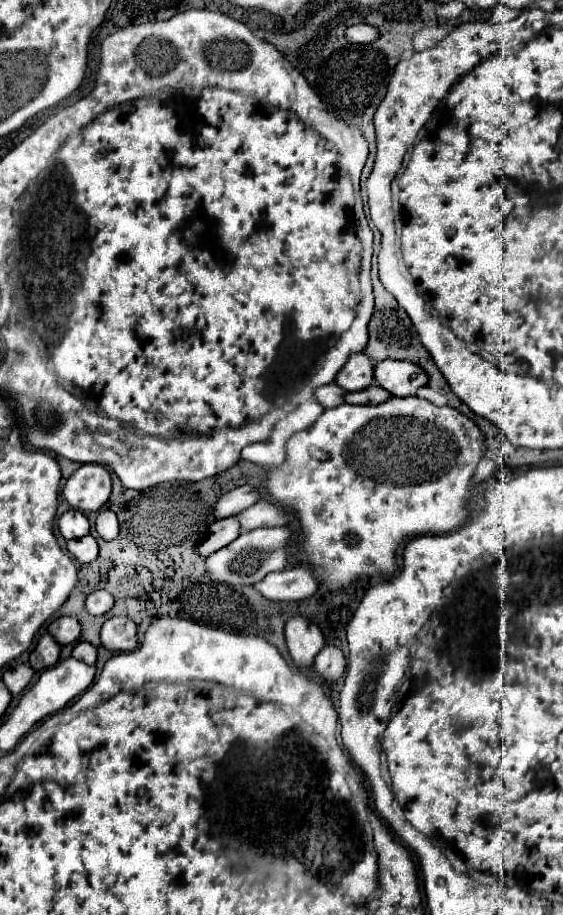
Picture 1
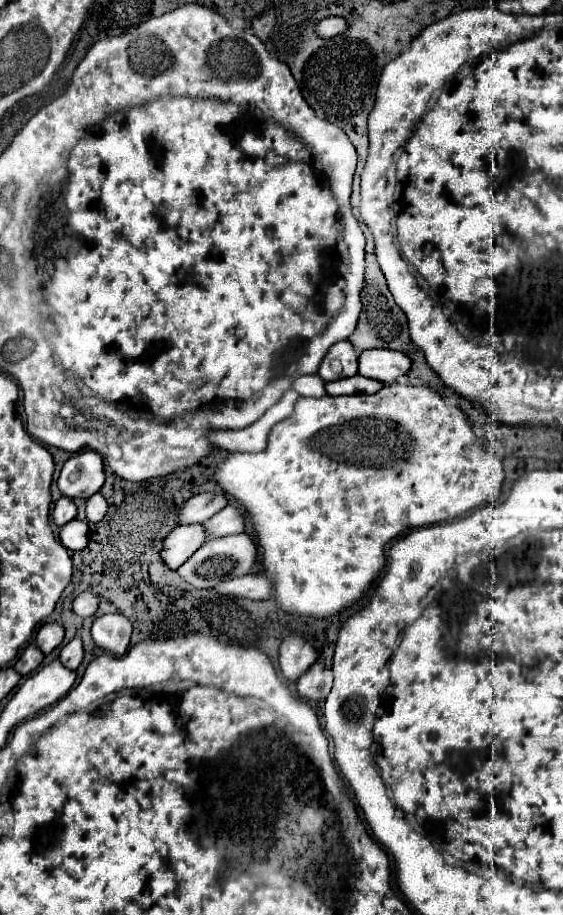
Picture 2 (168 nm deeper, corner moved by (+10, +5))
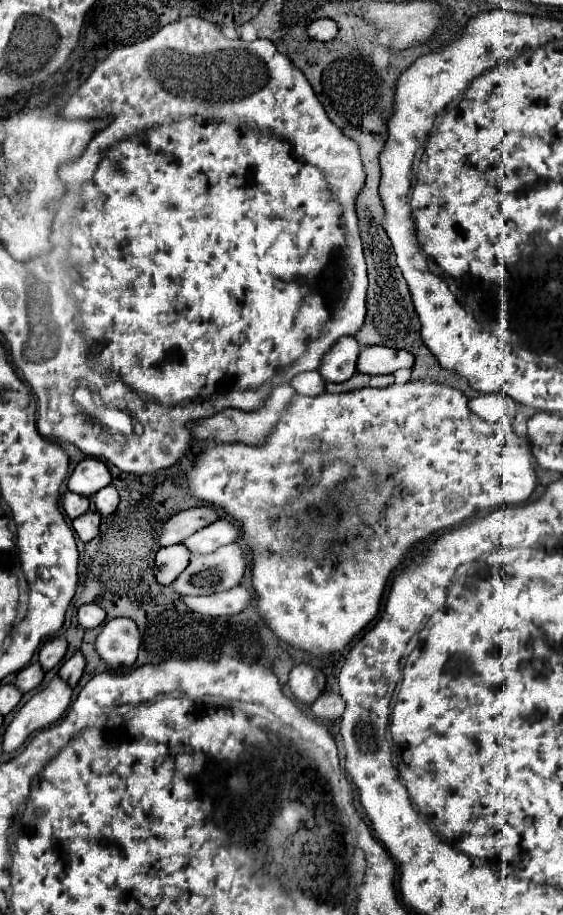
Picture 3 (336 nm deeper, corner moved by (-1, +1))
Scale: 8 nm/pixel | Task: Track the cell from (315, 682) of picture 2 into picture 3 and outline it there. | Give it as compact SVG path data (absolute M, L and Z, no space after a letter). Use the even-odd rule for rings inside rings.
M325 689L321 697L317 697L317 701L311 705L311 709L313 709L313 715L319 719L337 719L345 709L345 701L341 699L339 693Z

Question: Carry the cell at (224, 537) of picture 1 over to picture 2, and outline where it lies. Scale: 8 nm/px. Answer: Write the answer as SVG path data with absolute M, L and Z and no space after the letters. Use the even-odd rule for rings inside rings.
M202 525L176 527L162 543L162 561L168 569L178 569L206 541Z

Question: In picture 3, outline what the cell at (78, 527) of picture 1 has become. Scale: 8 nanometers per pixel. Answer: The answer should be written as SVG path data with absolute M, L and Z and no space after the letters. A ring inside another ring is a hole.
M67 491L65 497L63 497L63 509L65 509L65 513L67 513L69 519L81 517L83 513L89 511L89 499L83 497L83 495L77 495L77 493Z

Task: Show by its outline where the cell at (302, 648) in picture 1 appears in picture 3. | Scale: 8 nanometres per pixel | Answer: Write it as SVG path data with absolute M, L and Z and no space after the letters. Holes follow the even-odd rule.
M301 663L291 669L289 687L297 699L301 699L303 703L313 703L325 687L325 675L321 669L309 663Z

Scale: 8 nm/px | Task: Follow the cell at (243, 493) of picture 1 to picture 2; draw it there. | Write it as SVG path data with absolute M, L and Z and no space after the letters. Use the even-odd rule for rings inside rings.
M200 493L190 497L180 513L178 513L178 525L192 525L192 523L204 523L212 515L216 515L220 509L226 507L226 497L222 493Z

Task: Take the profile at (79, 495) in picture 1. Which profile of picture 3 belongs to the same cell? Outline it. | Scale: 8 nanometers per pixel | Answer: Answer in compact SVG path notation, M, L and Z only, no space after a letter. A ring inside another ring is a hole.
M87 457L81 463L77 463L75 471L69 477L67 487L69 487L69 491L73 491L77 495L91 497L109 483L111 483L111 473L109 473L107 465L101 459Z

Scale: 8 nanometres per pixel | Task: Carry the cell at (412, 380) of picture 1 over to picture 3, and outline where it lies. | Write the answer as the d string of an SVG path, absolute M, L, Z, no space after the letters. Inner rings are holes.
M367 347L359 353L357 369L365 375L389 375L397 369L411 369L413 355L403 349L389 349L389 347Z

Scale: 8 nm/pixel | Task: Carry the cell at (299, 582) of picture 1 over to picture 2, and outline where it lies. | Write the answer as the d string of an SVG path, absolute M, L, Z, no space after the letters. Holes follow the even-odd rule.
M262 573L260 575L244 575L244 577L222 581L218 587L214 587L214 593L228 595L228 597L268 599L270 585L266 585L266 581L262 581Z

